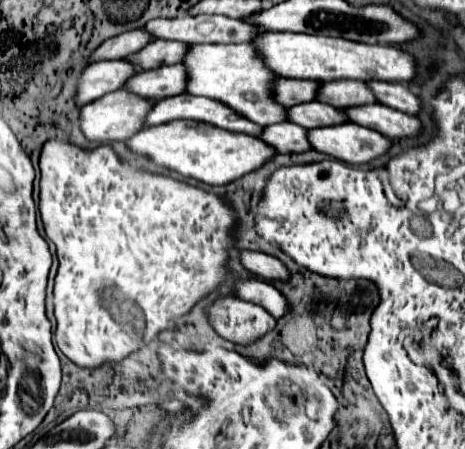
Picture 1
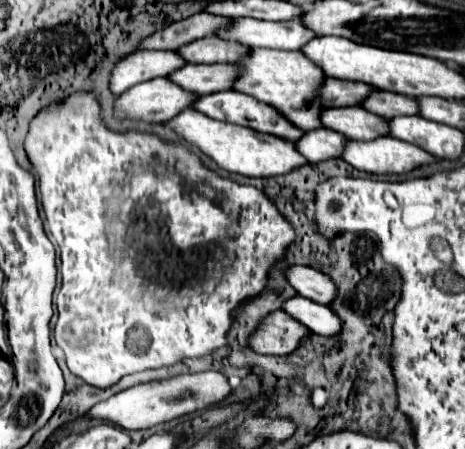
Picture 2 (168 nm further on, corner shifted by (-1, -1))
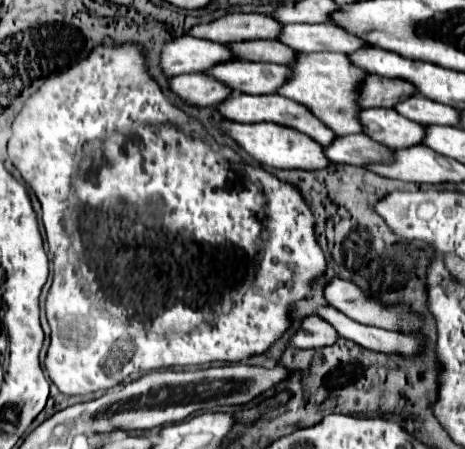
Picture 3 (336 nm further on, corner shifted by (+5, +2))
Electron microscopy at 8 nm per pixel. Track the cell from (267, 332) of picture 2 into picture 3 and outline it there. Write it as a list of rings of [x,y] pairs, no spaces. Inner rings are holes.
[[[310,315],[300,321],[300,329],[286,341],[286,345],[298,349],[318,349],[332,345],[336,339],[338,333],[334,331],[334,327],[330,327],[330,323]]]

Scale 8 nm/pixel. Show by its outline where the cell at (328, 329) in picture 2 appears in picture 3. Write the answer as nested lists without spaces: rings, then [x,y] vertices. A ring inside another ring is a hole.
[[[326,305],[320,307],[318,317],[328,321],[340,337],[346,337],[366,349],[374,351],[402,351],[402,355],[416,355],[422,345],[422,335],[404,335],[386,331],[380,327],[370,327],[362,323],[354,323],[354,319],[346,317],[342,311]]]

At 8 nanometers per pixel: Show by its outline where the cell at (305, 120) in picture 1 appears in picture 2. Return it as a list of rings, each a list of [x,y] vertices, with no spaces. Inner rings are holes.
[[[362,106],[352,108],[326,108],[322,112],[322,122],[326,128],[336,130],[350,140],[372,140],[388,136],[388,120],[364,110]]]

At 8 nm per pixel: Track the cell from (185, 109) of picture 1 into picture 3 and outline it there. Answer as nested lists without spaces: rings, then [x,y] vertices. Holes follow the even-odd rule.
[[[232,93],[228,99],[224,99],[222,103],[218,103],[214,107],[222,117],[236,121],[236,123],[278,123],[284,127],[292,127],[296,131],[302,131],[304,135],[308,135],[310,139],[318,141],[318,143],[330,143],[330,139],[334,139],[334,133],[328,127],[322,127],[322,123],[318,123],[318,119],[314,119],[314,115],[310,115],[310,111],[306,111],[306,107],[302,107],[300,103],[294,103],[286,97],[280,97],[276,93],[272,95],[248,95],[248,93]]]

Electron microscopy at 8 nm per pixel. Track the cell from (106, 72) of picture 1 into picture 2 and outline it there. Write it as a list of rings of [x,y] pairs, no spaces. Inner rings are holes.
[[[138,50],[116,64],[112,72],[112,92],[122,94],[140,82],[158,76],[166,78],[172,70],[180,70],[180,66],[186,66],[186,62],[174,50]]]

